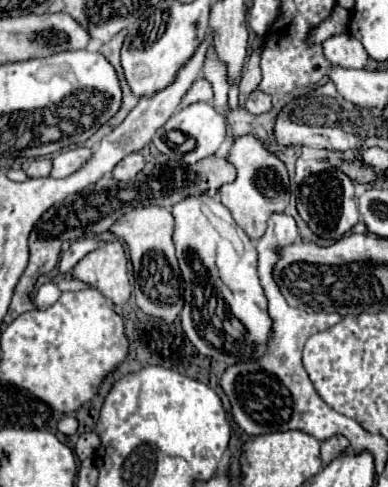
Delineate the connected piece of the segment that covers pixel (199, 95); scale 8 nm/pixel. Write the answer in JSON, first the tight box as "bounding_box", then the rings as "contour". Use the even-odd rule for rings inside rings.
{"bounding_box":[183,77,213,105],"contour":[[[201,77],[201,81],[195,81],[193,87],[187,91],[187,95],[183,97],[183,105],[191,105],[195,101],[211,101],[213,99],[213,87],[209,87],[209,81],[205,81]]]}

